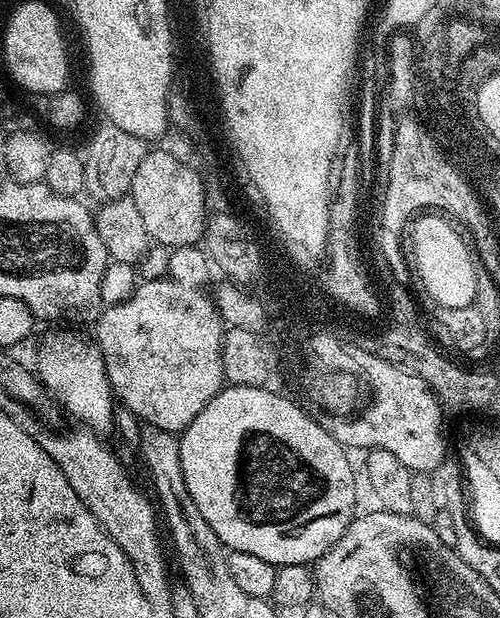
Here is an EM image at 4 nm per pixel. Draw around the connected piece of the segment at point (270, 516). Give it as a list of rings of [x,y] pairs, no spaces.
[[[227,384],[222,390],[206,404],[192,423],[188,423],[186,430],[178,437],[180,447],[180,467],[184,467],[184,483],[188,483],[188,495],[192,495],[192,503],[200,507],[200,515],[208,519],[208,527],[216,531],[218,538],[230,551],[248,551],[248,555],[256,555],[264,559],[264,563],[272,563],[276,567],[284,565],[310,565],[326,554],[344,535],[344,531],[354,520],[354,471],[346,461],[342,461],[344,449],[334,444],[334,437],[313,417],[302,409],[297,400],[283,395],[281,392],[273,393],[270,387],[240,387]]]

